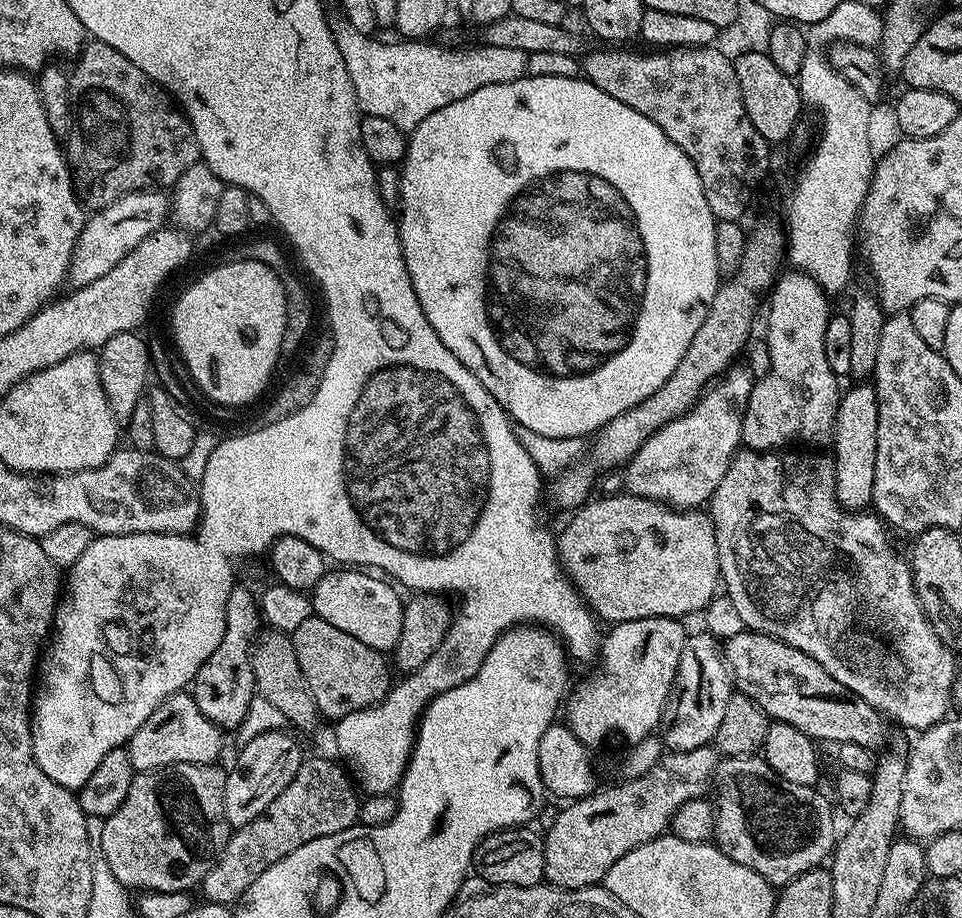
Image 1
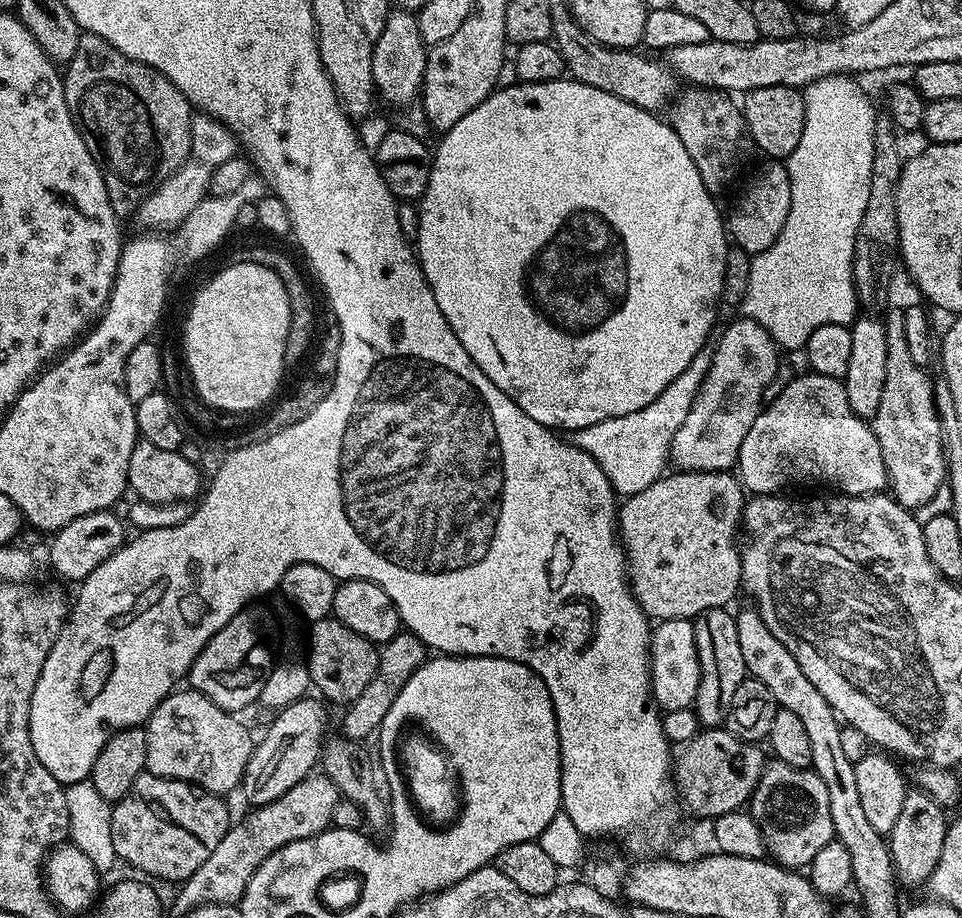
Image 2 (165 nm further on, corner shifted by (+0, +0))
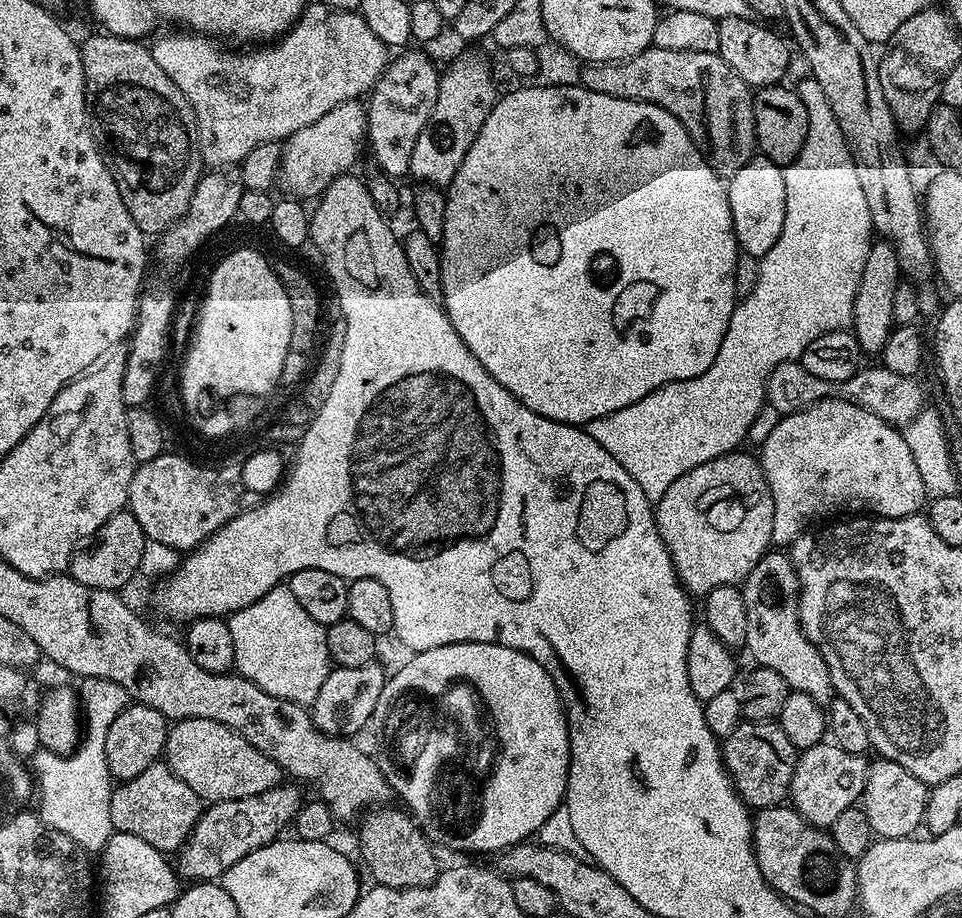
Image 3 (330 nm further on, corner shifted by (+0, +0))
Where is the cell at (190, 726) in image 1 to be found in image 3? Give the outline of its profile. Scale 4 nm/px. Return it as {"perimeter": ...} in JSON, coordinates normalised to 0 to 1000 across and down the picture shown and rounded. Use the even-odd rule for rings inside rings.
{"perimeter":[[[199,780],[182,785],[175,794],[169,827],[175,838],[193,852],[193,856],[198,856],[198,861],[202,861],[202,865],[206,865],[212,874],[272,865],[272,861],[281,861],[293,850],[291,836],[277,826],[272,817],[260,813],[256,804],[231,791],[231,786],[222,786],[218,782]]]}

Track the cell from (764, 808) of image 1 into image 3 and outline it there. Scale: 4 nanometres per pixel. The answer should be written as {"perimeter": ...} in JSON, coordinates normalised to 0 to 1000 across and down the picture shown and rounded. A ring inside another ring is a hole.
{"perimeter":[[[853,808],[835,816],[827,825],[827,838],[819,862],[822,879],[833,885],[847,902],[864,903],[875,882],[887,879],[897,868],[904,831],[901,822],[879,821],[864,808]]]}

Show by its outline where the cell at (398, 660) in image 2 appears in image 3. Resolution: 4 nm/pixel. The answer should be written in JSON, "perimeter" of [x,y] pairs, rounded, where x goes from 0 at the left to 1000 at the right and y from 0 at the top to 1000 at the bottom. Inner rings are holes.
{"perimeter":[[[292,852],[286,854],[281,861],[272,861],[272,865],[260,865],[256,869],[227,871],[217,875],[209,883],[202,904],[195,910],[195,915],[187,924],[185,929],[185,936],[187,936],[187,941],[185,940],[186,953],[192,960],[195,958],[195,961],[228,960],[235,952],[235,948],[239,948],[239,943],[243,943],[243,939],[256,935],[256,930],[260,930],[264,926],[277,922],[282,915],[288,914],[294,907],[291,905],[298,898],[300,901],[307,894],[312,881],[314,868],[312,868],[312,863],[307,857],[311,858],[307,853]]]}

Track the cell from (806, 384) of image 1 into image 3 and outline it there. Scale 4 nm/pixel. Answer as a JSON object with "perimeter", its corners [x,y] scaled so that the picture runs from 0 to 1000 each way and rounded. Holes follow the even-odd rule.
{"perimeter":[[[863,429],[840,444],[812,452],[805,468],[800,468],[800,477],[789,485],[788,500],[805,542],[802,593],[807,595],[822,594],[845,574],[843,571],[847,566],[857,566],[868,558],[905,560],[932,566],[953,561],[963,549],[958,516],[954,516],[954,507],[950,504],[950,495],[939,469],[922,462],[913,455],[913,451],[900,447],[890,437],[878,436],[873,429]]]}

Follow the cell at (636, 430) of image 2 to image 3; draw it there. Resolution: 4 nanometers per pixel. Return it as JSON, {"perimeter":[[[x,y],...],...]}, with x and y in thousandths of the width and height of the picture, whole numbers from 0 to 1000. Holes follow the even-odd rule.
{"perimeter":[[[837,85],[833,92],[830,92],[830,99],[838,115],[840,145],[834,163],[827,169],[826,176],[814,184],[817,198],[816,246],[812,257],[805,265],[804,271],[790,283],[788,312],[784,312],[781,320],[772,324],[762,338],[761,350],[755,359],[755,368],[751,368],[751,377],[746,381],[746,390],[742,390],[738,403],[726,407],[726,412],[696,416],[692,420],[672,429],[672,434],[667,434],[663,438],[659,438],[655,442],[647,442],[647,447],[638,447],[638,451],[617,455],[609,464],[613,477],[617,477],[617,481],[622,481],[622,486],[626,486],[626,490],[630,490],[630,495],[642,499],[642,503],[649,509],[651,516],[655,516],[655,521],[659,521],[659,525],[663,525],[665,533],[679,547],[686,545],[688,538],[692,538],[692,534],[696,534],[696,529],[701,529],[701,525],[705,525],[705,521],[709,521],[709,516],[721,512],[721,508],[730,508],[730,503],[738,503],[757,492],[764,492],[777,480],[780,460],[784,460],[784,455],[788,455],[788,451],[796,443],[798,410],[810,397],[815,397],[818,392],[831,393],[832,387],[838,381],[838,377],[842,377],[842,373],[846,373],[846,368],[860,362],[880,358],[885,354],[888,342],[888,325],[892,320],[892,307],[896,307],[896,290],[900,290],[900,281],[909,265],[904,224],[900,224],[900,211],[896,207],[896,198],[892,198],[890,178],[879,159],[875,137],[871,137],[871,129],[867,129],[867,120],[863,120],[863,111],[859,111],[859,102],[854,102],[854,94],[850,94],[850,89],[846,86]]]}

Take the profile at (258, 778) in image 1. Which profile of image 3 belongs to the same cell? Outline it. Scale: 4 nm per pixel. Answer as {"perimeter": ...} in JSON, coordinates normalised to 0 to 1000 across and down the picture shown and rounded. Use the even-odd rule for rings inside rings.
{"perimeter":[[[388,721],[371,728],[346,727],[341,733],[339,743],[335,743],[335,752],[331,752],[331,760],[326,760],[326,765],[322,768],[325,791],[336,797],[338,802],[369,803],[369,797],[376,796],[380,791],[384,792],[389,773],[393,769],[393,760],[399,751],[400,740],[401,731],[399,732],[395,721]]]}

